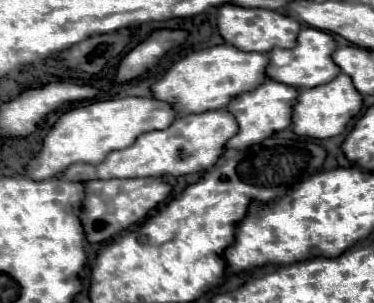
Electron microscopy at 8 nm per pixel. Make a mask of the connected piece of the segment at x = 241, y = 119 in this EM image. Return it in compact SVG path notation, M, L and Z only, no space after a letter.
M266 80L256 90L234 98L234 102L230 102L230 106L228 106L228 112L232 112L236 116L238 124L240 124L240 132L226 144L226 148L240 150L244 146L252 146L254 142L262 142L262 138L268 138L274 132L288 128L292 124L292 108L296 104L296 98L298 98L298 90L294 86L282 84L276 80Z

